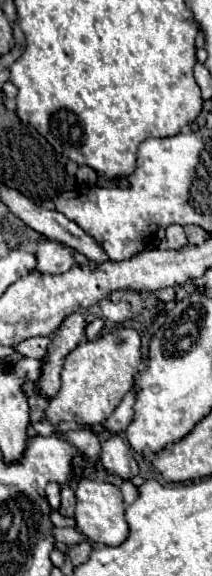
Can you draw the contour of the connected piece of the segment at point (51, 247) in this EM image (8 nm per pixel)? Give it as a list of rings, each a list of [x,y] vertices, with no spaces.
[[[44,240],[44,242],[38,244],[36,260],[38,260],[36,270],[52,274],[52,276],[68,272],[72,268],[72,264],[74,264],[72,250],[64,248],[58,242],[50,242],[50,240]]]

